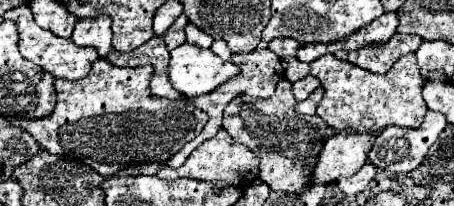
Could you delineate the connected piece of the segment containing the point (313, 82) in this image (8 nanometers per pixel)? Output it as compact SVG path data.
M306 76L306 78L302 78L302 80L298 80L298 82L294 82L294 84L292 84L294 98L296 98L298 102L306 100L306 98L308 98L308 94L310 94L314 88L318 88L318 86L320 86L320 82L318 82L316 78Z

